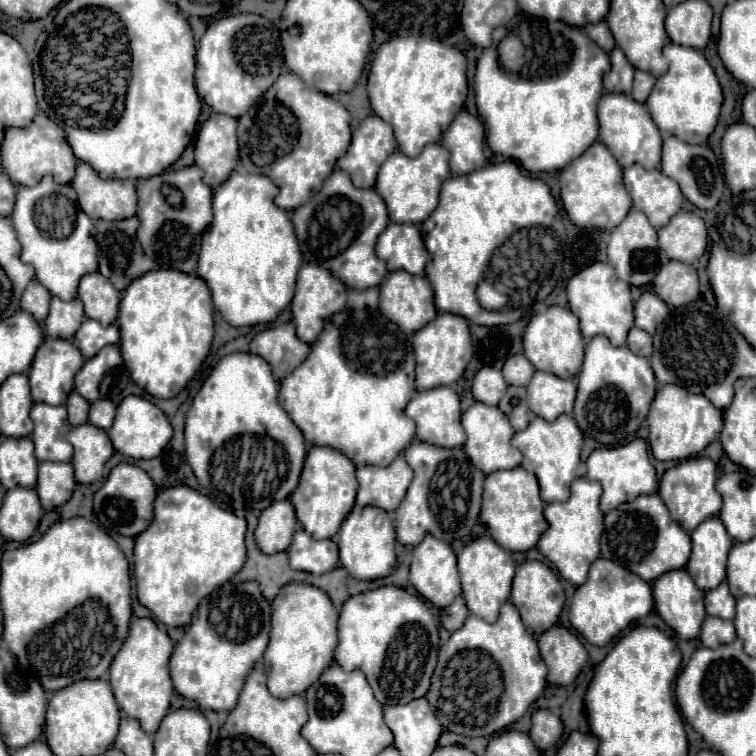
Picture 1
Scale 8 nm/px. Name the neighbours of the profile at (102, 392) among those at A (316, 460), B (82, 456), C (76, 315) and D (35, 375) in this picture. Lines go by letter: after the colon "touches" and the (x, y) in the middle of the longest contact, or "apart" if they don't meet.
A: apart
B: apart
C: apart
D: touches (76, 373)

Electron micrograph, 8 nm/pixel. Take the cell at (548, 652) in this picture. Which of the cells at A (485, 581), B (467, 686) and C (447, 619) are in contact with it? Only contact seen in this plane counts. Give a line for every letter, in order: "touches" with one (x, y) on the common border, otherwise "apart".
A: apart
B: touches (543, 659)
C: apart

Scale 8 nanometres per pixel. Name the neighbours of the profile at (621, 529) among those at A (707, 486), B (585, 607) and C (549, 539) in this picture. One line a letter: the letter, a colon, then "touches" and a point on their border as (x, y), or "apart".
A: touches (671, 514)
B: touches (626, 569)
C: touches (601, 534)

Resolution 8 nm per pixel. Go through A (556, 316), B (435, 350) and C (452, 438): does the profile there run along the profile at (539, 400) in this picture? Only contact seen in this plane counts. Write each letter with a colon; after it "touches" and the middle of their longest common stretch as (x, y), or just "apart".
A: touches (555, 374)
B: apart
C: apart

